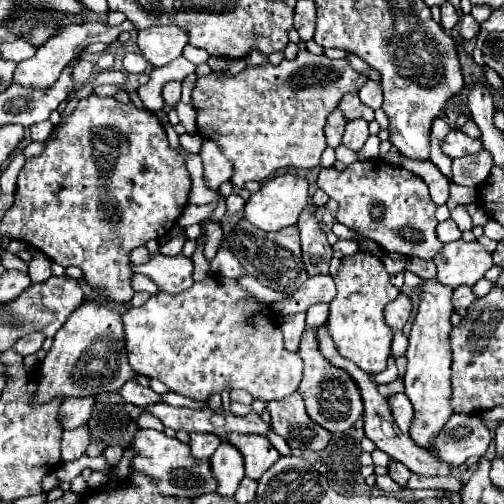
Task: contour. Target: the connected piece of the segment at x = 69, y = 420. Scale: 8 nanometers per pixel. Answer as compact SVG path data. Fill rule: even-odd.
M92 396L86 398L66 398L64 404L60 406L60 416L62 416L62 426L64 430L74 430L82 424L88 422L90 412L94 410L96 400Z

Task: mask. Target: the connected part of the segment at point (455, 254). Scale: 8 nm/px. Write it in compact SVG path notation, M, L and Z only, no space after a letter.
M456 240L450 244L444 244L444 248L434 256L434 264L438 268L438 282L450 288L456 286L472 286L474 282L478 282L486 270L492 266L492 254L486 252L486 248L482 248L482 244L474 242L464 242L464 240Z

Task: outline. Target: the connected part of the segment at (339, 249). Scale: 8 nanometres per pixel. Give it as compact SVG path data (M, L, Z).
M338 240L334 246L332 246L332 256L334 258L344 258L344 256L350 256L354 252L358 252L358 244L354 240Z

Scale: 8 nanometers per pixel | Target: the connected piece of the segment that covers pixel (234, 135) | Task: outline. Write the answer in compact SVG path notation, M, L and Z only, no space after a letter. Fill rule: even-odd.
M300 50L296 60L282 64L244 68L234 78L216 80L216 72L198 78L192 92L198 112L198 132L216 140L234 164L232 184L242 188L248 180L266 180L280 168L316 168L326 150L326 116L338 106L344 94L358 92L368 82L366 72L358 72L346 60L330 60Z

